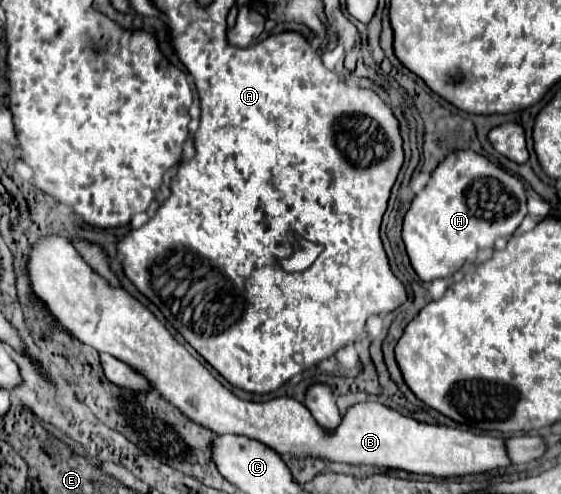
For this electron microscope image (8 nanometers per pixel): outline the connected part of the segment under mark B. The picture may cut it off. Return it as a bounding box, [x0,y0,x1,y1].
[26,234,510,478]

